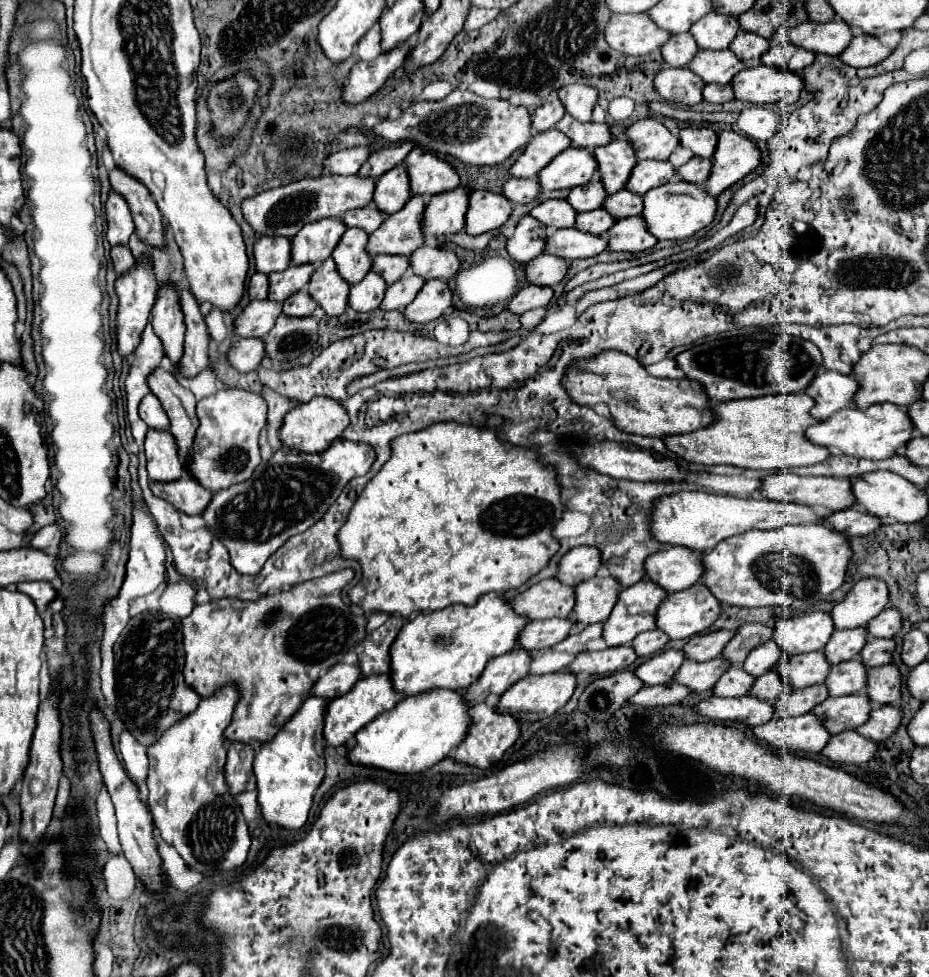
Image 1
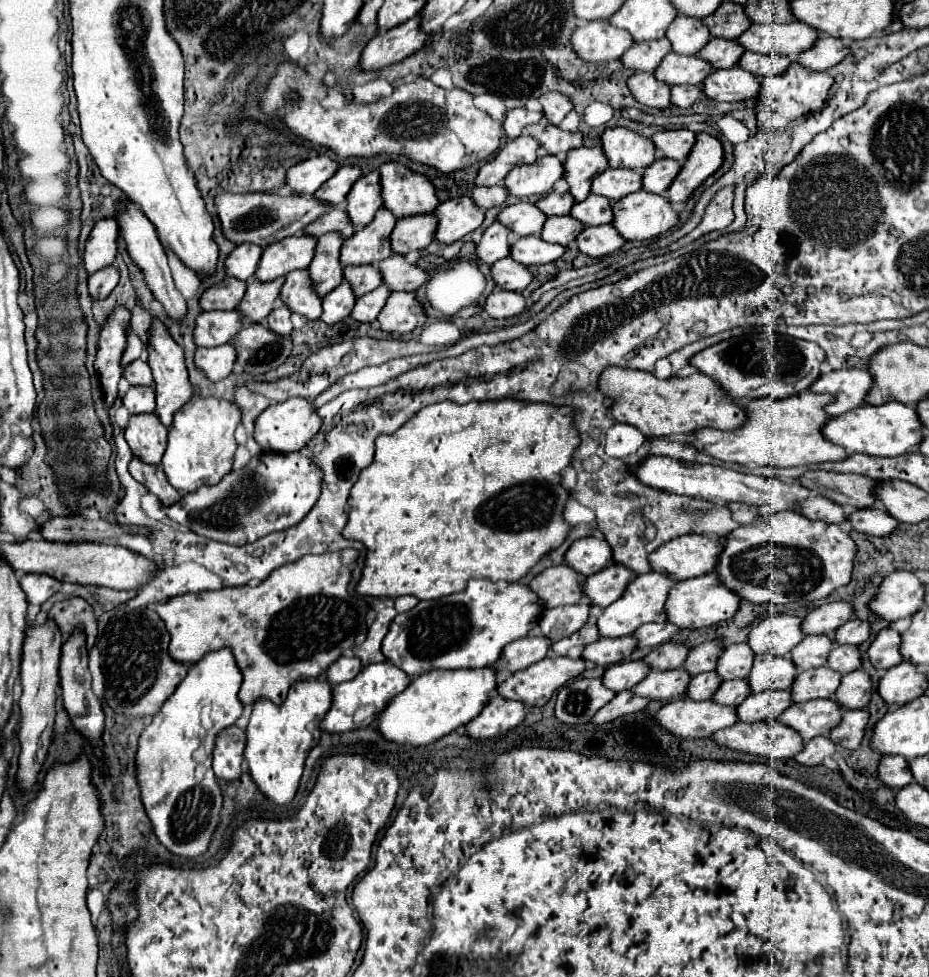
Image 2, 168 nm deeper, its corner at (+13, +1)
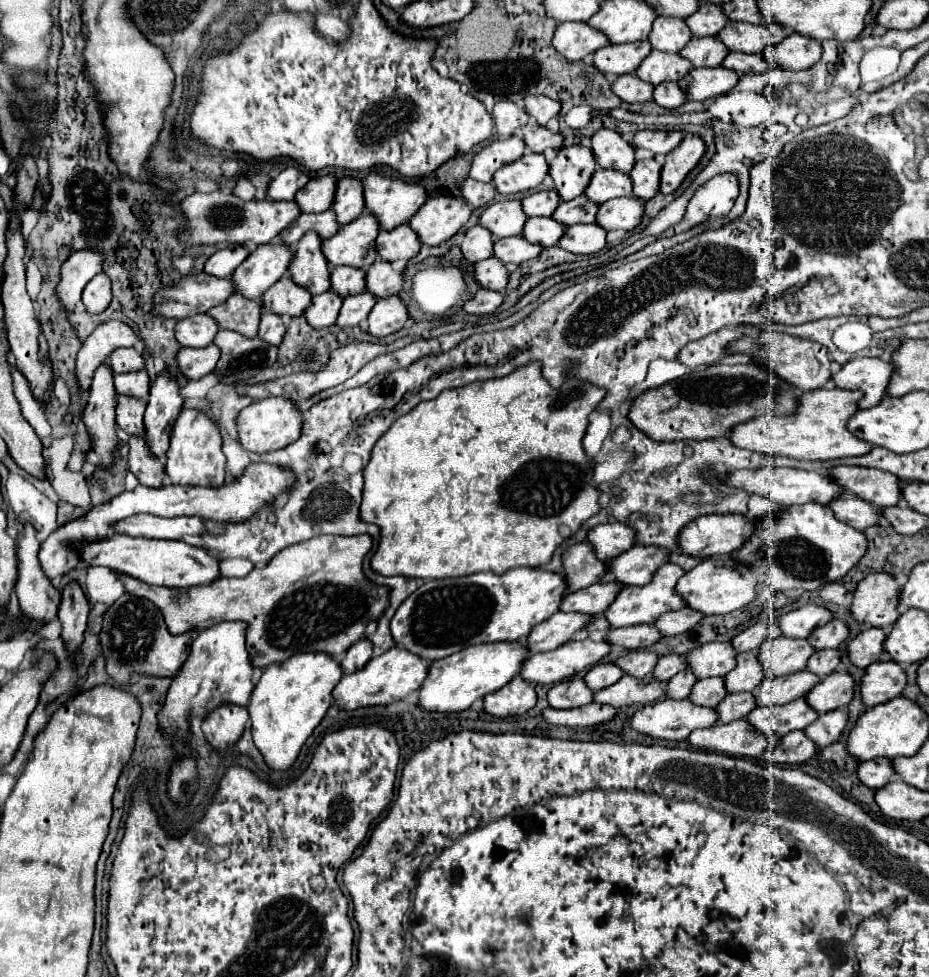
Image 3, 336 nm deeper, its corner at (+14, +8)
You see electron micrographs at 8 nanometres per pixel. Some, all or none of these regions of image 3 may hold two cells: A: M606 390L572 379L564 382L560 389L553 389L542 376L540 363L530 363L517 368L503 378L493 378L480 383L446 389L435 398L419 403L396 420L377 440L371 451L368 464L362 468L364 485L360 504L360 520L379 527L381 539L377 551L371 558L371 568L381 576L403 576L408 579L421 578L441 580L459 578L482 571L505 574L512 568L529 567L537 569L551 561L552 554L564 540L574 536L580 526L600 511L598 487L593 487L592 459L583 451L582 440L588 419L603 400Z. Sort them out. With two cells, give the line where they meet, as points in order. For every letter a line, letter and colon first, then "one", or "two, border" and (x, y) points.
A: one

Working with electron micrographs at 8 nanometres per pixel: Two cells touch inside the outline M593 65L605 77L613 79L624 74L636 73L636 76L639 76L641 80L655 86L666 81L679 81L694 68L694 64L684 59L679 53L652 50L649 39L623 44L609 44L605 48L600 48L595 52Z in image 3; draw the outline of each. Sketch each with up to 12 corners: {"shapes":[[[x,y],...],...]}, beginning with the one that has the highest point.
{"shapes":[[[649,39],[609,44],[593,65],[613,79],[636,73],[650,52]],[[652,50],[636,69],[650,84],[679,81],[694,64]]]}

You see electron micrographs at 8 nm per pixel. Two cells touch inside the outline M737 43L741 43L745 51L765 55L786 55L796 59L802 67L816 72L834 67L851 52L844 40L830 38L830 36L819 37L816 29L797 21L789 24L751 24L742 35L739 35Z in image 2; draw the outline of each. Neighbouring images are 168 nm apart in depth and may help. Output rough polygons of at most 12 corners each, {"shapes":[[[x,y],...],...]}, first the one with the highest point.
{"shapes":[[[806,23],[751,24],[745,51],[791,59],[814,47]],[[822,36],[796,60],[822,72],[850,52],[844,40]]]}

